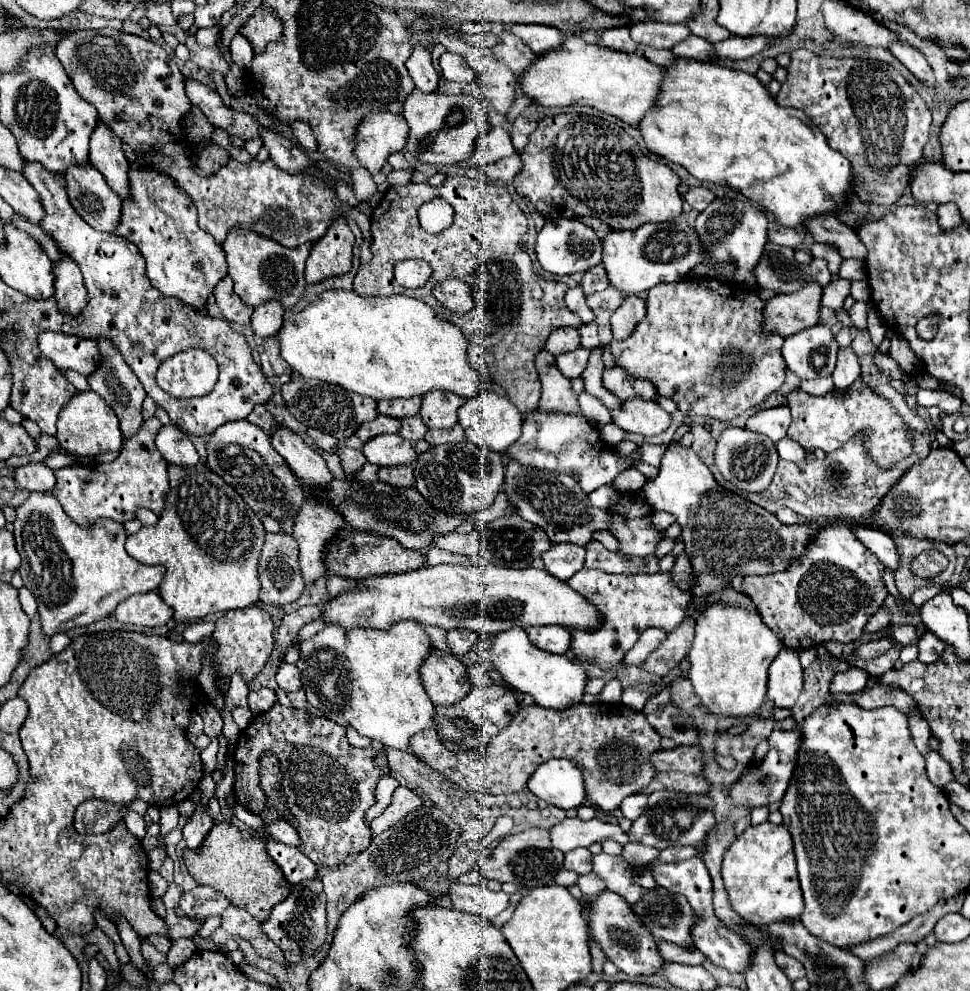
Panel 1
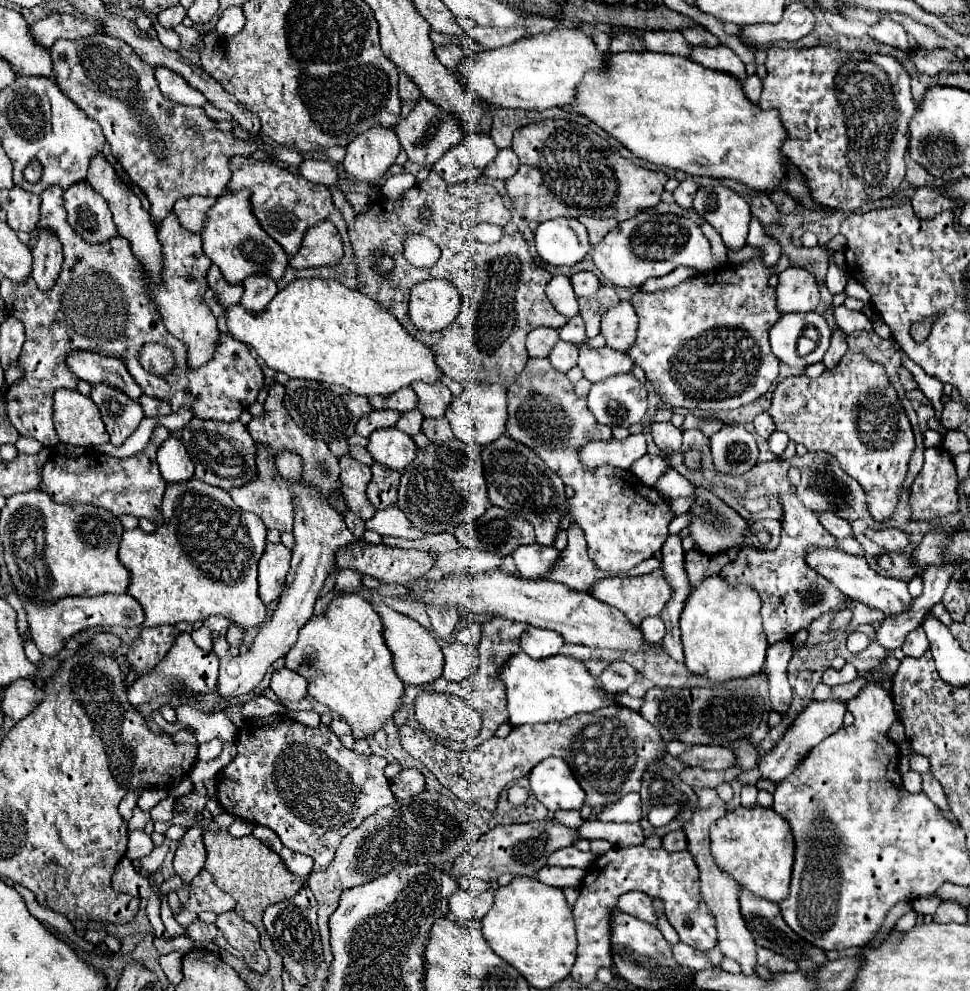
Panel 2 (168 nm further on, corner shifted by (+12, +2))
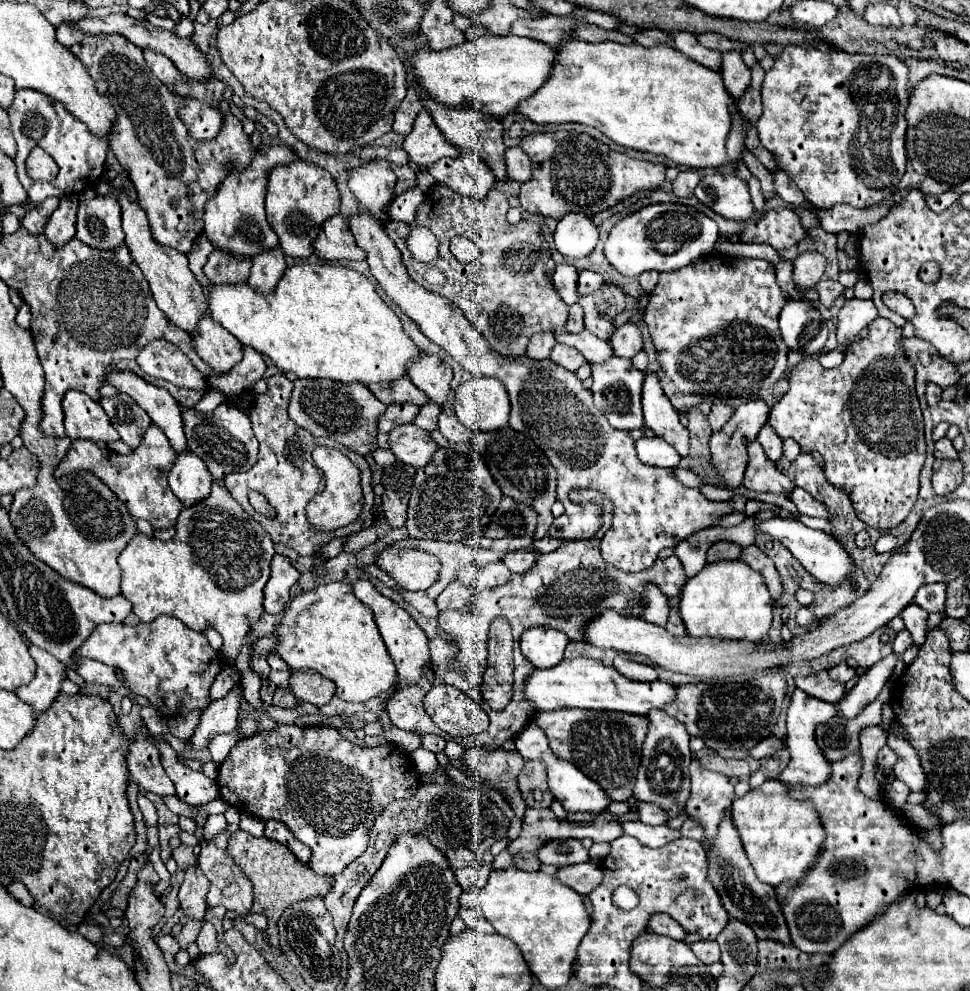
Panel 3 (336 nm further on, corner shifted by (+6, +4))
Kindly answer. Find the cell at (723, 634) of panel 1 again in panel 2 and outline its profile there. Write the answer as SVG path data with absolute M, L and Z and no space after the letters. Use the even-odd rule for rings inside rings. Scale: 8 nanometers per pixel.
M720 574L694 586L680 616L682 648L688 670L696 676L708 678L710 682L748 678L760 672L768 650L760 608L762 600L752 586L730 586Z

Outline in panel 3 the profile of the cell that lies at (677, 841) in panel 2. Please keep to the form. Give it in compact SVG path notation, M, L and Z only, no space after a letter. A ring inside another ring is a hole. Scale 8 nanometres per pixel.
M686 818L682 828L680 828L680 834L682 838L692 838L692 840L704 840L704 832L700 832L700 826L696 826L696 820L692 818Z

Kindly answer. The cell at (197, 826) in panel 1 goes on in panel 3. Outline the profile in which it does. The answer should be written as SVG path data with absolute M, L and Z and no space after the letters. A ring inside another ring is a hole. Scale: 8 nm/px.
M186 868L184 882L180 886L178 898L182 910L190 918L204 918L206 914L206 892L208 892L208 878L200 872L200 868Z

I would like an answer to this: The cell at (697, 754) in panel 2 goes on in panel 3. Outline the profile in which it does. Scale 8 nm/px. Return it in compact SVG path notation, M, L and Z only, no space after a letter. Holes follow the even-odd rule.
M768 736L766 740L758 742L758 744L752 748L752 758L760 760L760 758L764 758L764 756L772 756L772 754L774 754L778 748L782 748L782 746L784 746L784 742L782 742L780 738Z

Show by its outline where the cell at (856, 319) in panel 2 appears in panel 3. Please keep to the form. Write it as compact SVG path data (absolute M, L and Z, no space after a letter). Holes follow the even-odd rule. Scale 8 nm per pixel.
M876 318L872 324L868 324L868 336L862 340L856 340L854 344L848 346L846 354L844 354L844 362L838 368L826 370L820 366L818 360L804 360L800 362L794 370L792 370L792 380L790 380L790 390L774 404L774 408L770 410L768 416L768 424L778 432L778 436L784 438L794 438L802 450L816 450L822 458L824 458L824 472L826 478L838 486L850 492L850 500L854 504L854 510L858 514L860 520L864 520L868 526L876 528L876 530L894 530L912 510L916 496L918 496L918 474L920 468L924 466L924 458L926 458L926 442L924 442L924 422L922 422L922 410L916 398L916 390L914 390L914 368L910 366L910 362L906 360L904 348L900 344L902 334L900 328L896 328L890 320L884 318Z

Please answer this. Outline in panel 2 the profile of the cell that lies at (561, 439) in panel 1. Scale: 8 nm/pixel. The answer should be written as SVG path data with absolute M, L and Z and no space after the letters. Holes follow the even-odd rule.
M632 434L626 440L590 442L578 450L580 460L586 468L598 468L602 464L610 464L610 466L622 468L622 470L628 470L646 452L648 450L646 450L644 434Z

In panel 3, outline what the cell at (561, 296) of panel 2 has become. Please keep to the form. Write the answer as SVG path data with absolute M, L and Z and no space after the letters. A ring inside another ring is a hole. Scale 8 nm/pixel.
M558 264L556 266L556 270L554 270L554 288L568 306L578 304L576 282L578 282L578 270L572 264Z

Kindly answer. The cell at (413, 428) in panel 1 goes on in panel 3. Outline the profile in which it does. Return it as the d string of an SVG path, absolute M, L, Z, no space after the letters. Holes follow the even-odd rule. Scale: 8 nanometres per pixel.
M428 402L428 404L424 404L420 408L420 412L418 412L418 416L414 418L412 424L418 426L418 428L422 428L422 430L432 432L432 430L438 428L438 414L440 414L440 406Z

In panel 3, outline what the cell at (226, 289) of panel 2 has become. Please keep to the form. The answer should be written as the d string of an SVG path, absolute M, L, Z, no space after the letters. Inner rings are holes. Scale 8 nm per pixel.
M214 250L208 256L208 262L204 264L204 274L214 284L244 284L250 276L250 264L252 260L236 260L228 258L226 252Z

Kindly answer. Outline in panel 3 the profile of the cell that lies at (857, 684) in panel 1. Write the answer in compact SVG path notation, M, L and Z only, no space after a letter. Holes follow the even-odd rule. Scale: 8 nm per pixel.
M840 662L840 664L832 666L832 668L828 670L828 674L830 674L830 678L832 678L832 680L836 680L836 682L842 682L842 684L846 684L846 682L850 682L850 680L854 678L856 670L854 670L852 666L848 666L846 662Z

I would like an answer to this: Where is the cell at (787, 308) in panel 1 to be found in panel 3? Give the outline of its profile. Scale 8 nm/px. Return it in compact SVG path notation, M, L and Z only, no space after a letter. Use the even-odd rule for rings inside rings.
M802 252L794 260L792 282L798 288L816 288L826 268L826 258L818 252Z

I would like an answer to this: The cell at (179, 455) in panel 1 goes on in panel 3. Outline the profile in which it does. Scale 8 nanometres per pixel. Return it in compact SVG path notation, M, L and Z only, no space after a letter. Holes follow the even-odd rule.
M182 450L176 454L176 462L168 472L168 484L184 506L192 506L208 496L212 474L196 454Z

